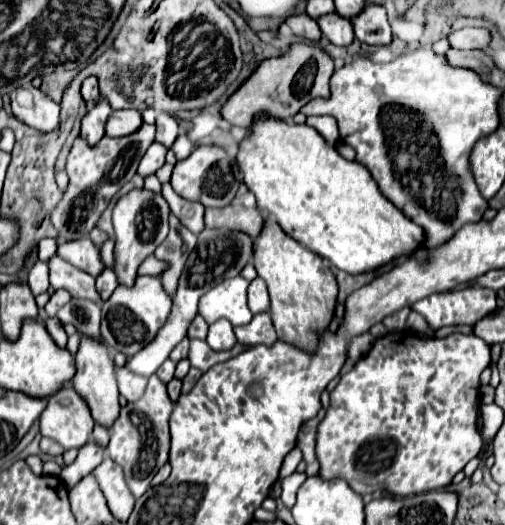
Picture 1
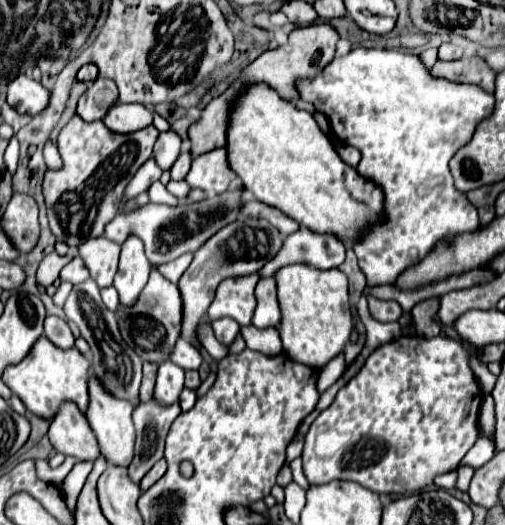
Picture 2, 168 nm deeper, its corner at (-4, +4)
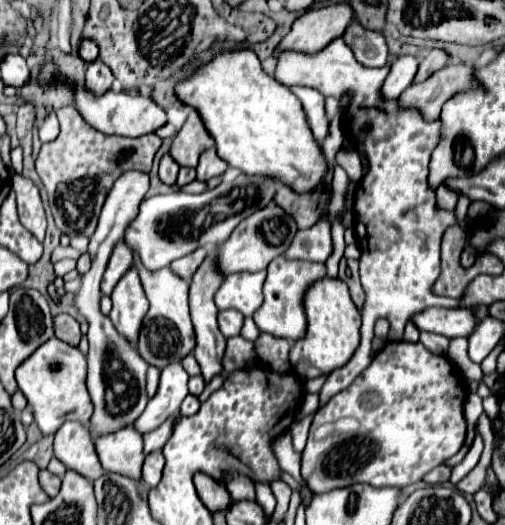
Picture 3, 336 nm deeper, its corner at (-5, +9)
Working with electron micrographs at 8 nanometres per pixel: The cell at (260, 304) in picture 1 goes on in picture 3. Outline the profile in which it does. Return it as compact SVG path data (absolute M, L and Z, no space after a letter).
M277 256L269 266L267 266L267 280L263 286L263 304L261 308L253 314L255 324L259 326L261 332L269 332L279 338L287 340L299 340L305 334L305 312L303 312L303 294L309 284L315 280L323 278L327 274L325 264L315 264L315 262L301 262L301 260L285 260L285 256Z

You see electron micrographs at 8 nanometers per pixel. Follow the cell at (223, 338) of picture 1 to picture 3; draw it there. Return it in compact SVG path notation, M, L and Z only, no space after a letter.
M223 310L219 312L219 330L223 332L225 338L239 336L243 326L243 314L237 310Z

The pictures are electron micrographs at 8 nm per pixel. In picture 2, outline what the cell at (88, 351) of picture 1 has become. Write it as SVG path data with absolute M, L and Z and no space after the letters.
M90 377L90 407L86 413L86 419L98 439L98 447L102 457L110 463L110 465L120 465L120 467L128 467L132 457L134 457L134 425L132 425L132 411L134 405L132 403L124 403L120 399L112 399L112 395L108 395L108 391L104 391L104 387L100 387L98 379Z

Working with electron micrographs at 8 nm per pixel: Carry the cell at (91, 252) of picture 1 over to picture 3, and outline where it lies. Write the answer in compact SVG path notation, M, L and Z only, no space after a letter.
M121 240L117 242L117 246L113 248L113 254L109 258L109 264L107 264L107 270L103 274L103 282L101 282L101 292L103 294L111 294L111 290L115 288L115 284L119 282L119 278L131 268L133 264L133 252L131 248Z

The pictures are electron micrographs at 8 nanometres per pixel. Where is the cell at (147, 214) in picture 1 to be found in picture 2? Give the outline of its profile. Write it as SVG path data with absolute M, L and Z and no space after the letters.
M132 237L122 245L120 253L120 265L118 273L114 277L114 287L120 297L120 305L132 307L142 293L144 285L148 283L148 275L152 271L152 265L148 263L144 255L144 245L140 239Z

